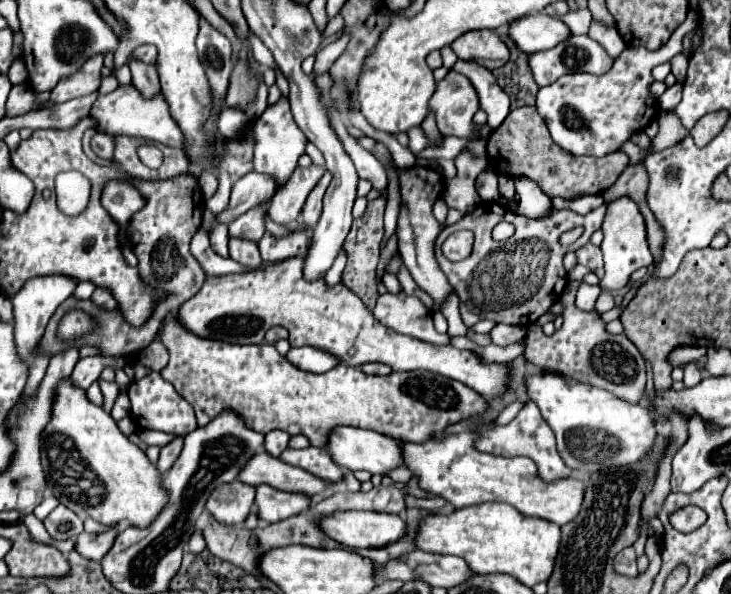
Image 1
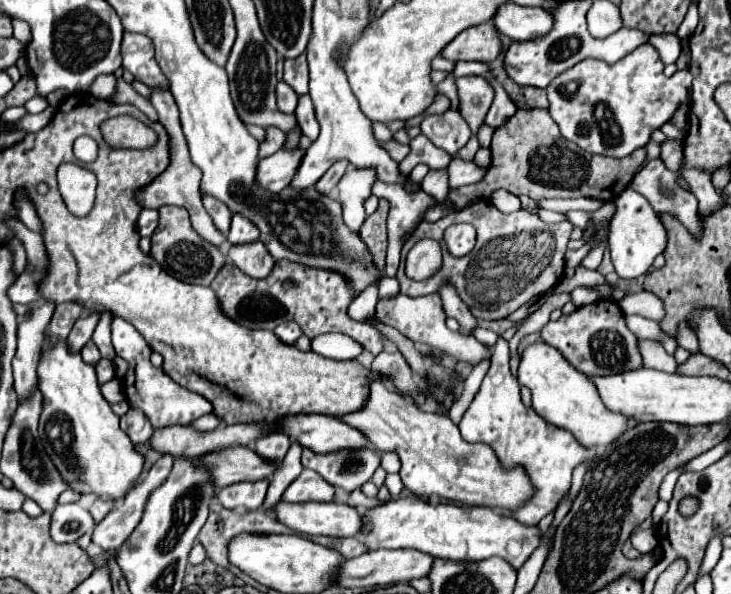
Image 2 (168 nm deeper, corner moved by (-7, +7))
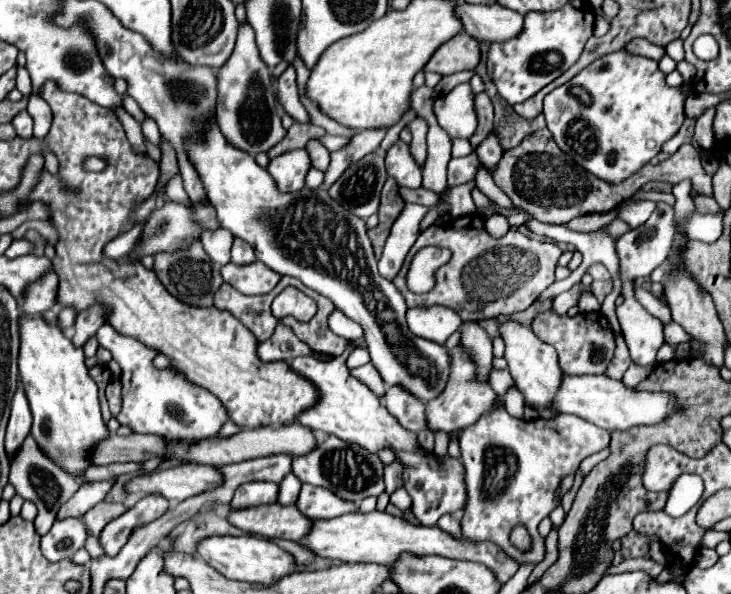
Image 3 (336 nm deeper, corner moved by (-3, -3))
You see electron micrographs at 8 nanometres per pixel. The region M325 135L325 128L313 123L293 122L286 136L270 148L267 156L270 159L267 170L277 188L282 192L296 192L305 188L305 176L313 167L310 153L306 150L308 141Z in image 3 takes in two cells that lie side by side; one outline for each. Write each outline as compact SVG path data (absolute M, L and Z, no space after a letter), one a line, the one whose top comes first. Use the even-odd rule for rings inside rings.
M293 122L290 129L288 129L286 136L275 144L274 147L270 148L267 152L269 159L274 159L284 152L289 152L289 150L295 150L299 148L304 148L308 145L308 141L320 138L325 135L325 128L316 126L313 123L302 124L299 122Z
M304 147L289 150L289 152L270 159L267 170L273 176L280 191L296 192L305 188L305 176L310 167L313 167L313 161Z

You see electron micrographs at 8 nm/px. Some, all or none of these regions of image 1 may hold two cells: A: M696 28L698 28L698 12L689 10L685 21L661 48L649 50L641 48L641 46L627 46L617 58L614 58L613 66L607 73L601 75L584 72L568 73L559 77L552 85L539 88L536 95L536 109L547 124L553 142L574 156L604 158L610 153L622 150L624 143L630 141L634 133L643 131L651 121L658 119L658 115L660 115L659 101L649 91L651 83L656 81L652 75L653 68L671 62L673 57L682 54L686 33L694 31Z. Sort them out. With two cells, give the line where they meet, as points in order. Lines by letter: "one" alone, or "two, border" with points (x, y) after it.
A: one

